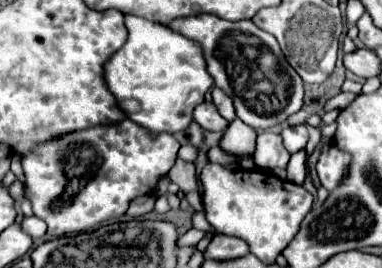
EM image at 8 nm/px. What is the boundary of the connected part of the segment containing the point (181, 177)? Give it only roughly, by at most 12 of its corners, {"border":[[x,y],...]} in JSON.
{"border":[[177,159],[169,171],[195,211],[205,211],[193,163]]}

